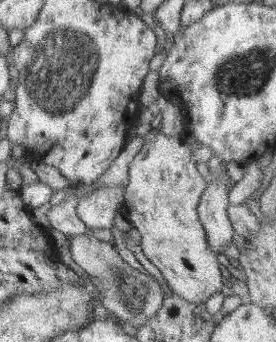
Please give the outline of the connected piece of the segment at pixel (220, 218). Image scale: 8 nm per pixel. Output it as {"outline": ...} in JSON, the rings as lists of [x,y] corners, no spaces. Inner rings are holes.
{"outline":[[[224,164],[219,176],[211,174],[211,180],[206,184],[197,204],[198,217],[203,224],[208,246],[217,253],[232,243],[235,234],[227,216],[231,186],[233,180],[228,176]]]}

